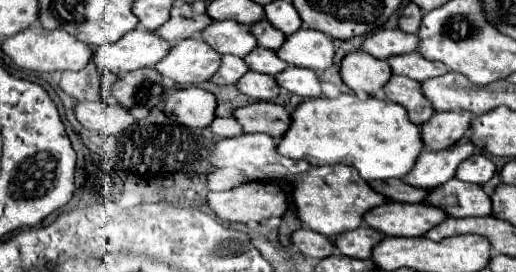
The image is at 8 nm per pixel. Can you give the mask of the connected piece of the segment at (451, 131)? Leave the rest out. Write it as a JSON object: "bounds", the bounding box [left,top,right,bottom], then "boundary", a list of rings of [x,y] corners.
{"bounds":[420,111,472,151],"boundary":[[[460,111],[434,113],[430,121],[420,125],[420,137],[424,147],[430,151],[448,149],[470,129],[470,121],[472,113],[460,113]]]}

